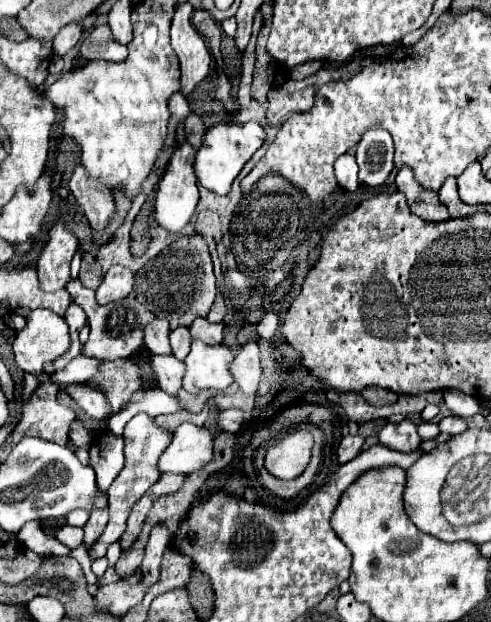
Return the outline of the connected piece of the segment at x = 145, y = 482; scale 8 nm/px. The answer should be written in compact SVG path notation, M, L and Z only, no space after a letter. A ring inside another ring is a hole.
M137 414L135 418L131 418L127 422L125 432L123 432L123 440L125 440L125 466L107 490L111 518L109 518L109 524L107 524L105 532L99 536L99 540L87 552L87 556L91 560L103 558L107 554L109 544L113 544L121 538L121 534L125 530L127 516L131 512L131 506L135 504L135 500L139 500L139 496L143 496L147 492L147 488L151 488L151 484L155 484L155 478L159 478L159 470L155 468L155 464L157 464L161 452L167 448L167 442L171 442L171 432L155 426L153 418L149 418L147 414Z

